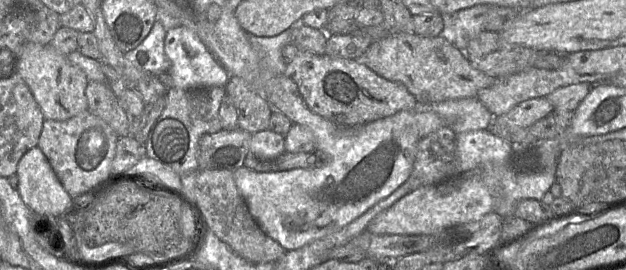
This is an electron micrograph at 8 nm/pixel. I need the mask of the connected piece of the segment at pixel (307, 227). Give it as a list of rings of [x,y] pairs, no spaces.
[[[288,76],[262,78],[257,90],[272,109],[279,110],[293,121],[308,127],[316,140],[314,152],[323,156],[323,164],[314,168],[258,172],[242,166],[233,171],[235,184],[250,214],[262,231],[286,251],[299,249],[347,226],[379,201],[391,195],[410,177],[419,139],[410,127],[403,128],[403,119],[414,115],[418,110],[401,111],[360,127],[342,128],[306,110],[299,98],[296,83]]]

